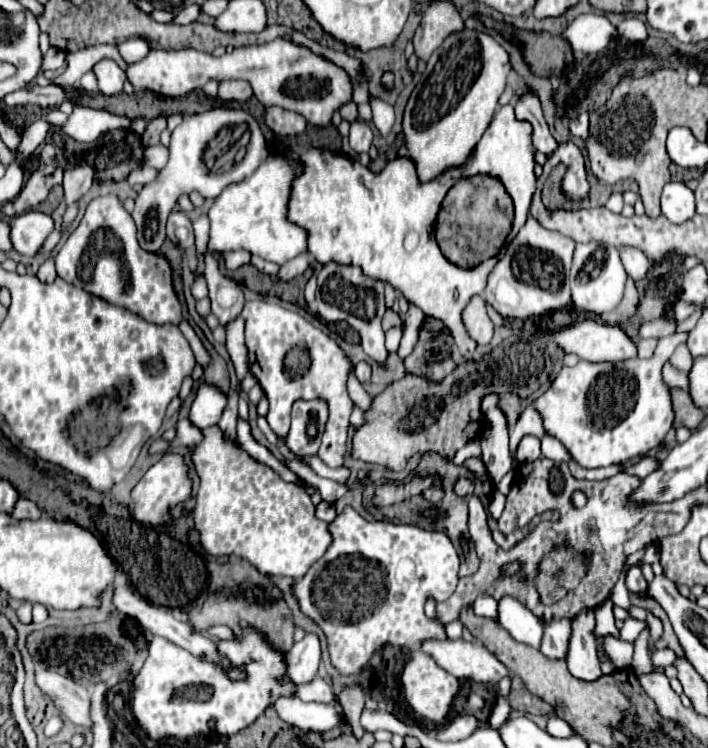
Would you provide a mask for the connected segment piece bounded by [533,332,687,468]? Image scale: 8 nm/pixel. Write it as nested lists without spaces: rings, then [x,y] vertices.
[[[673,332],[659,340],[651,358],[593,364],[581,360],[575,368],[563,366],[551,388],[533,402],[541,412],[547,434],[555,436],[583,468],[621,464],[663,442],[675,412],[671,392],[661,380],[661,368],[673,350],[687,340],[687,332]]]

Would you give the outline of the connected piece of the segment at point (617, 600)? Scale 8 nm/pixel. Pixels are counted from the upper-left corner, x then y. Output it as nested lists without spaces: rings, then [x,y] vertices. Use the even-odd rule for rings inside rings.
[[[623,570],[623,574],[619,576],[619,580],[617,580],[617,584],[615,584],[615,588],[611,590],[611,600],[613,600],[613,604],[615,606],[621,606],[621,608],[625,608],[625,610],[629,610],[631,608],[631,602],[629,602],[629,590],[627,590],[627,586],[625,586],[625,570]]]

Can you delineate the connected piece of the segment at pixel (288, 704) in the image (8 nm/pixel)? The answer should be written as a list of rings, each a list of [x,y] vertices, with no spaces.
[[[291,696],[291,698],[279,698],[275,702],[275,710],[281,716],[281,720],[311,732],[327,732],[343,720],[343,710],[339,702],[317,704],[317,702],[301,702],[297,696]]]

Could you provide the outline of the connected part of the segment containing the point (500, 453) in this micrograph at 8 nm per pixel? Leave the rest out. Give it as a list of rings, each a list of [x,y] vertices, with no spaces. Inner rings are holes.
[[[487,396],[481,402],[485,412],[485,434],[481,440],[481,460],[487,468],[489,480],[493,486],[501,482],[501,478],[513,470],[513,454],[509,450],[509,436],[507,436],[507,420],[505,414],[497,408],[497,396]]]

